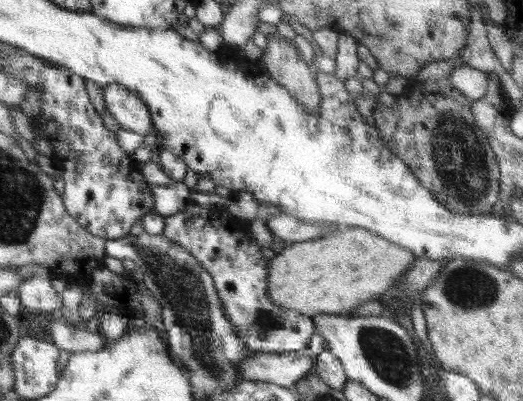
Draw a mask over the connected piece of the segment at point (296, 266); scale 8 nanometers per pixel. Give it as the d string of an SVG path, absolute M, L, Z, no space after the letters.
M357 227L342 228L318 239L280 247L277 256L268 260L268 295L278 310L290 309L310 318L317 315L342 315L366 301L380 298L396 283L396 279L410 269L416 258L409 249L381 238L370 230Z

